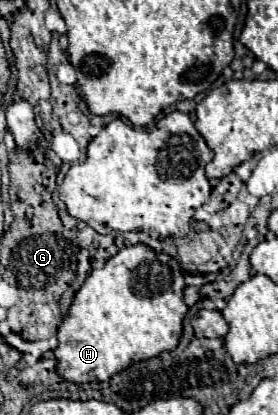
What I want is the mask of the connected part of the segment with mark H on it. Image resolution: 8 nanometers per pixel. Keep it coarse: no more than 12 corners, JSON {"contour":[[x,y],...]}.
{"contour":[[178,260],[94,268],[58,328],[58,374],[102,382],[174,350]]}

